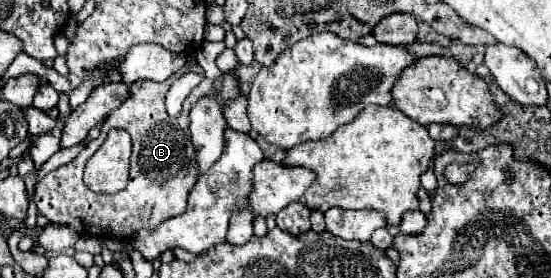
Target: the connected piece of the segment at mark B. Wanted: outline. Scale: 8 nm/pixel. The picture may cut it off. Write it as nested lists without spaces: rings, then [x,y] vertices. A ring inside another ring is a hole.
[[[185,65],[175,75],[171,75],[171,79],[163,83],[151,83],[149,79],[133,83],[131,97],[127,99],[127,103],[119,105],[115,111],[111,111],[111,115],[107,115],[99,137],[89,141],[89,145],[81,151],[81,155],[77,155],[71,163],[47,173],[37,183],[35,205],[39,207],[39,213],[47,217],[49,223],[67,225],[75,229],[79,235],[87,237],[127,239],[139,229],[155,229],[165,219],[171,219],[185,211],[187,195],[197,181],[195,149],[189,133],[189,111],[195,101],[219,91],[219,87],[211,79],[203,77],[203,81],[185,99],[181,115],[177,119],[171,119],[165,111],[165,95],[171,83],[181,75],[189,73],[191,67],[195,73],[203,75],[203,69],[199,65]],[[111,127],[125,129],[131,135],[133,153],[131,153],[131,175],[127,187],[119,193],[107,195],[87,189],[87,185],[83,183],[83,169],[91,157],[91,151],[97,151],[101,147]]]

